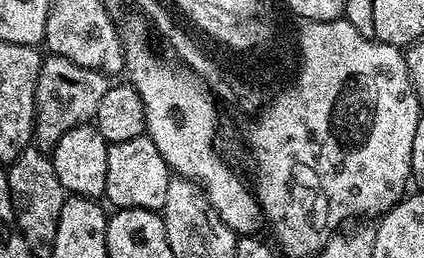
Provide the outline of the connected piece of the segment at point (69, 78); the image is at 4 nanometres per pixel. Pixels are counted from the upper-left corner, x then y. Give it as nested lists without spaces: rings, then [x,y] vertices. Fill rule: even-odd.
[[[48,55],[37,78],[34,143],[44,150],[51,150],[62,136],[69,134],[69,130],[91,124],[101,98],[105,98],[105,90],[111,85],[112,81],[103,72],[89,66],[77,66],[77,62],[69,62],[69,58]]]

